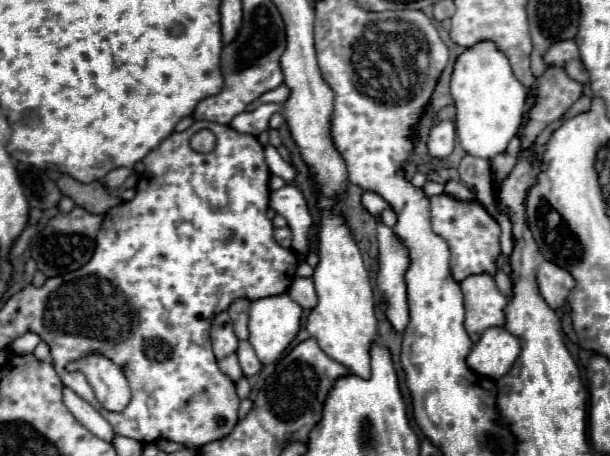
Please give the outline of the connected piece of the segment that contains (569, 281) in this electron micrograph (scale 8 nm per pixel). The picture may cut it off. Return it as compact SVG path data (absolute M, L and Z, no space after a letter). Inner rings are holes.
M545 260L537 268L537 286L539 286L539 294L543 296L543 300L553 310L557 310L559 306L563 306L567 294L575 286L575 282L573 282L573 276L567 270Z

